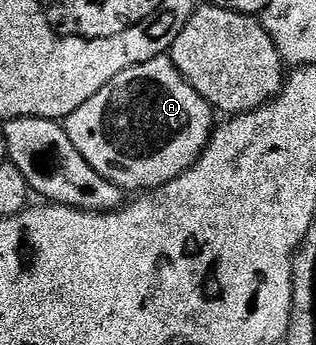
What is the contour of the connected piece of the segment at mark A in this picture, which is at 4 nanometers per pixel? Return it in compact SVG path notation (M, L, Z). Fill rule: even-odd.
M158 55L152 61L129 67L124 69L124 73L112 77L100 93L88 97L76 113L64 120L64 126L72 145L76 145L76 153L80 153L80 157L100 173L100 177L126 193L149 193L155 187L163 187L168 181L180 177L202 156L216 126L214 118L216 112L207 99L192 89L169 57Z

